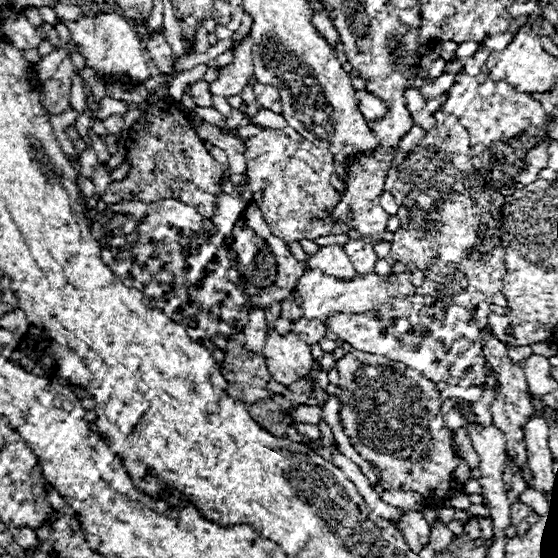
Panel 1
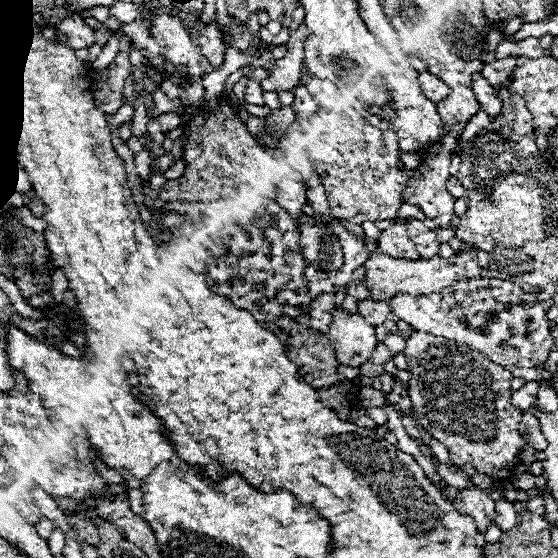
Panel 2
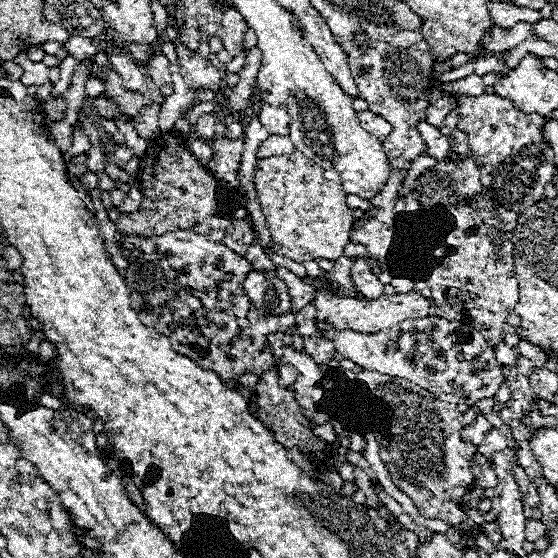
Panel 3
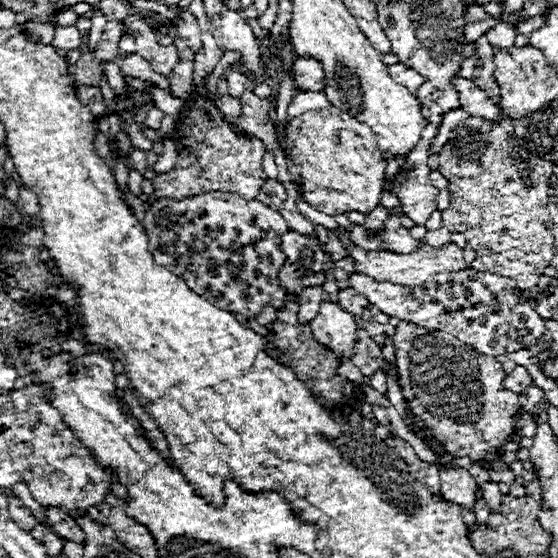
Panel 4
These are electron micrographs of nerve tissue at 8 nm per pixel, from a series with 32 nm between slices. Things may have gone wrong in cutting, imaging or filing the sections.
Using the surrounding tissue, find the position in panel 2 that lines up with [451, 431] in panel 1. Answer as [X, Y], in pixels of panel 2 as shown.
[517, 414]

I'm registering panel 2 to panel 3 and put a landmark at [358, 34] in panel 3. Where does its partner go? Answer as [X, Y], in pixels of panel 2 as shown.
[407, 6]

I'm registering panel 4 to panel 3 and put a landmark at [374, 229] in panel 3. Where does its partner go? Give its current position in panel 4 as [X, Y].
[408, 183]

